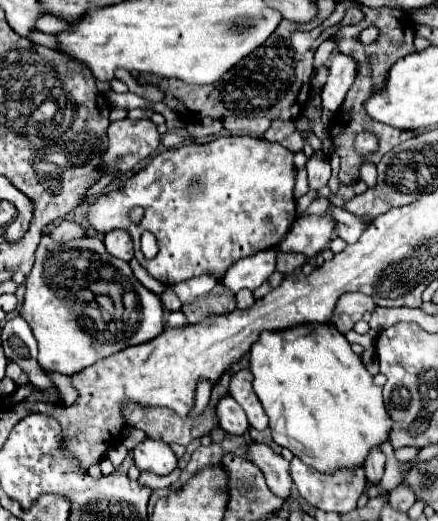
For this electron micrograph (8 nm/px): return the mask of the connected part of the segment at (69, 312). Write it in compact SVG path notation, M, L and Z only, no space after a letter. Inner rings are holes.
M42 234L42 240L36 248L32 272L26 276L26 292L20 306L20 316L26 318L38 340L40 366L44 370L54 370L66 376L92 366L98 360L116 354L132 344L148 342L164 330L164 312L160 298L134 278L128 262L110 256L98 238L58 242L50 234ZM74 250L90 250L94 252L94 258L98 256L116 270L116 276L104 288L106 294L92 294L90 288L82 288L78 284L78 278L64 276L62 264L72 262L70 258Z

